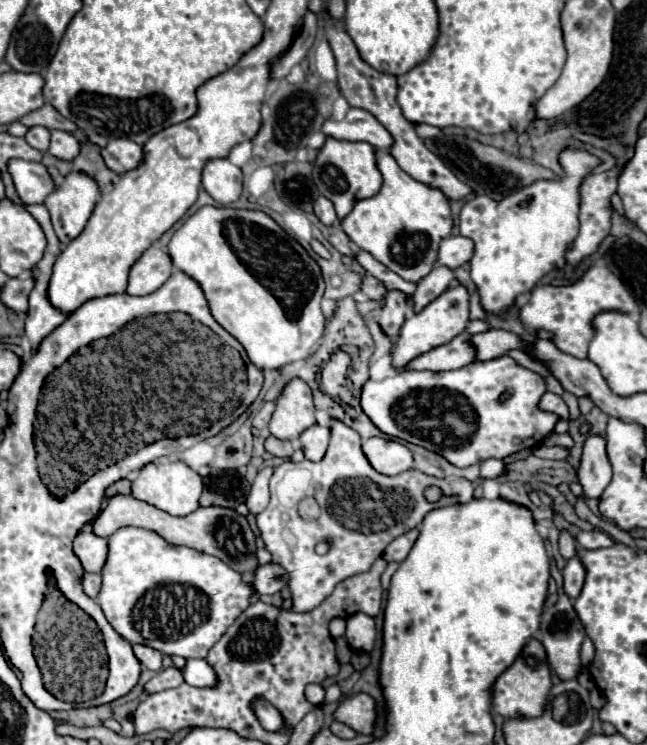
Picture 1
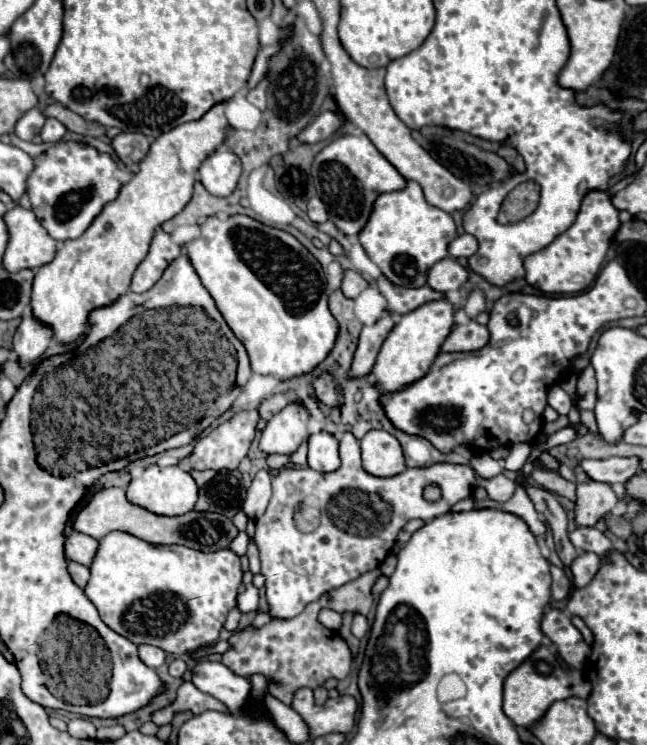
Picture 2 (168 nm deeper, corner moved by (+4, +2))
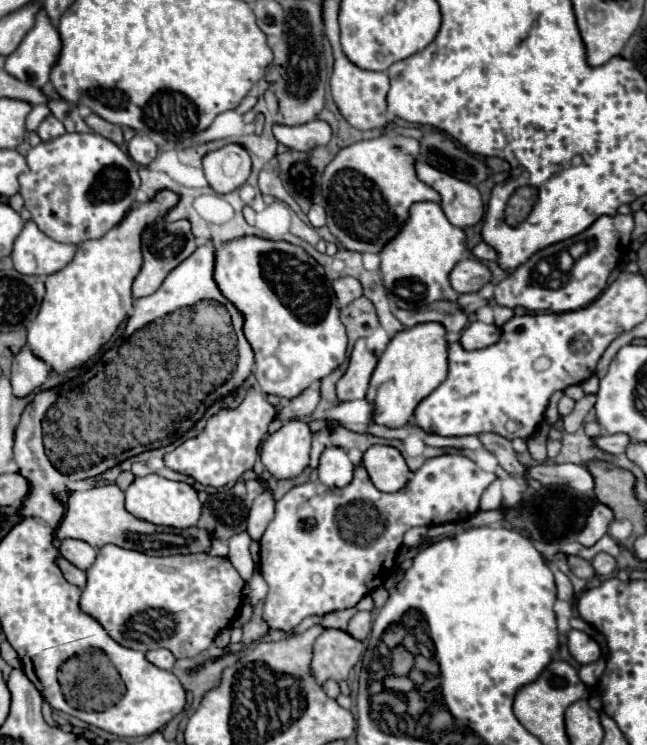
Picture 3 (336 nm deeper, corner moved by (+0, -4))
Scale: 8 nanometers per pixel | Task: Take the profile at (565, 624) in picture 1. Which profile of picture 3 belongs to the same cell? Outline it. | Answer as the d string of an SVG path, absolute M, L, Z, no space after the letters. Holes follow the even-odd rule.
M570 630L568 632L568 650L580 664L596 662L602 656L600 644L580 630Z

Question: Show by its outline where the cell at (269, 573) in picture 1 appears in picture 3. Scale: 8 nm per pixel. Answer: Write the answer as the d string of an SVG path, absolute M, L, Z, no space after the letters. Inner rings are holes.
M254 572L252 578L246 582L246 590L244 590L244 600L256 608L264 598L266 598L266 592L268 592L268 584L264 582L264 578L260 576L260 572Z

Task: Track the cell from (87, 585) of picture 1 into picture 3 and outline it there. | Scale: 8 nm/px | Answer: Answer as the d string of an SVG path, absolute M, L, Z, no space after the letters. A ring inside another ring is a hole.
M62 556L56 558L56 566L62 570L64 578L66 578L70 584L76 584L76 586L80 586L80 588L86 586L86 572L84 572L84 570L76 568L74 564L70 564L70 562L68 562L66 558L62 558Z

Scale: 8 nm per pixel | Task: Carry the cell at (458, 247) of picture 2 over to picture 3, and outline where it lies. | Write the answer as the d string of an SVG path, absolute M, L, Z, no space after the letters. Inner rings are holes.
M480 242L480 244L472 250L472 254L474 254L476 258L480 258L480 260L496 260L496 258L498 258L498 252L496 252L492 246L488 246L486 242Z

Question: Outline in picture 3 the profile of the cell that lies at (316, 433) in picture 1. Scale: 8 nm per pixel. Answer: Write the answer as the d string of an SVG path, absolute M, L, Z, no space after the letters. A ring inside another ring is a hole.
M326 448L320 456L318 466L320 482L328 488L344 488L352 482L354 464L350 462L346 450L342 448Z

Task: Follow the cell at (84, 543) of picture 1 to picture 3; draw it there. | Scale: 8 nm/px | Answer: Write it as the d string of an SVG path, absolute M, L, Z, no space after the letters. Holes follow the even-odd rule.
M70 538L62 540L58 550L68 562L72 562L80 570L88 570L96 560L96 550L82 540L70 540Z

